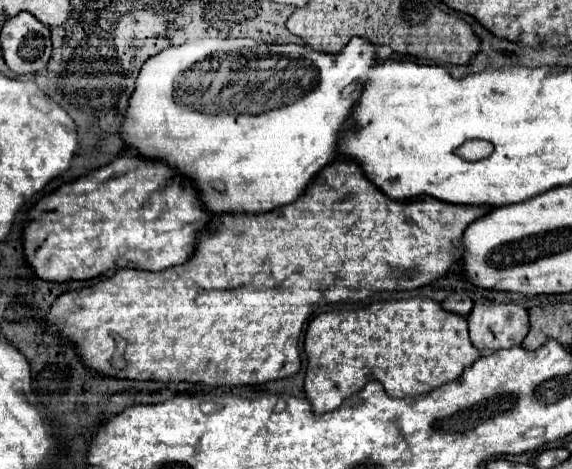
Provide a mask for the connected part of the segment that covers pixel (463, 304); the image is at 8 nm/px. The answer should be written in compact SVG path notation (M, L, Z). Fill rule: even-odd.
M462 292L462 294L452 294L450 298L446 298L446 300L442 302L442 306L444 306L446 310L450 310L450 312L458 312L458 314L468 316L474 304L472 304L472 300Z

